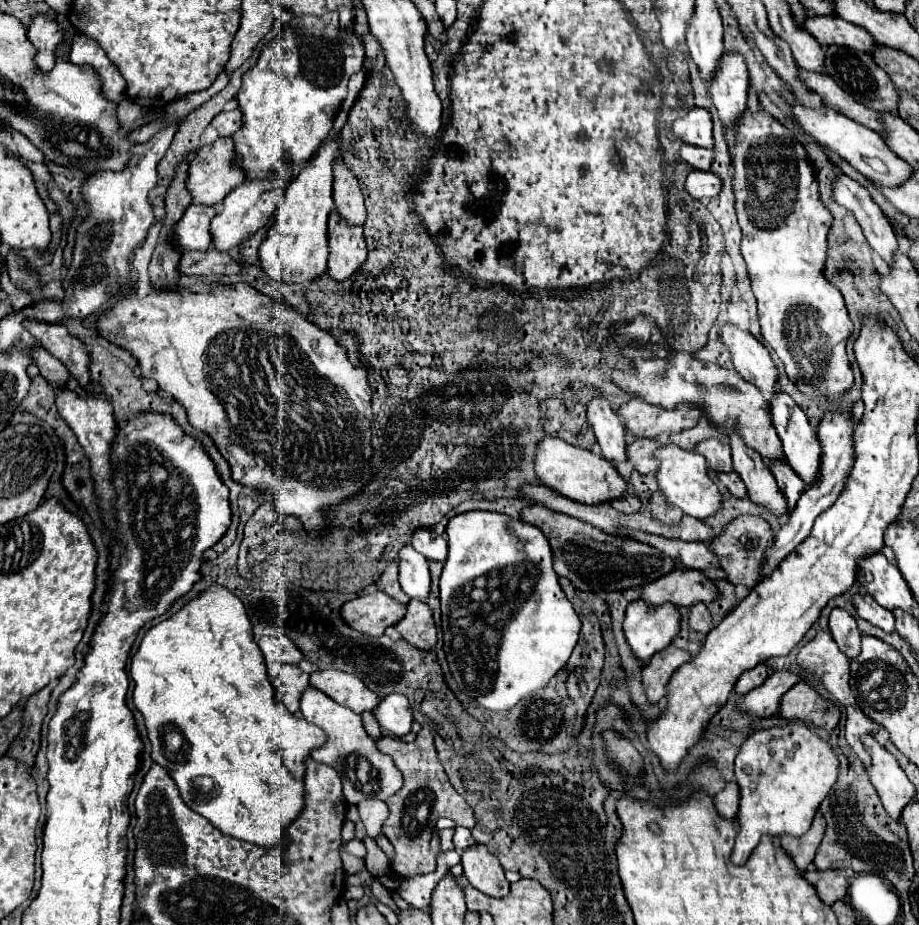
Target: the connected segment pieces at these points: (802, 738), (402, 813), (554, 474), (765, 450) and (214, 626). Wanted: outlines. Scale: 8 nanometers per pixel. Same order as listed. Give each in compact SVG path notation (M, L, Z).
M788 722L754 732L736 756L736 782L740 786L740 832L736 836L732 862L744 864L764 834L802 836L838 778L838 756L826 740L804 722Z
M422 728L416 734L416 740L402 742L400 738L380 738L378 750L392 756L394 764L404 776L404 786L386 800L390 808L390 816L384 824L384 834L392 842L396 856L390 862L390 868L404 878L412 878L418 874L428 874L436 870L436 854L430 850L430 838L432 838L432 824L436 824L438 818L448 816L454 818L458 826L472 828L476 824L472 808L466 804L466 800L452 788L448 776L444 774L444 768L440 760L436 758L434 750L434 738L428 728Z
M548 438L538 444L534 468L544 486L582 504L598 506L604 502L618 500L628 492L628 482L618 474L618 470L608 460L586 448L572 446L560 438Z
M640 316L630 324L614 324L612 328L614 338L620 346L622 356L630 358L632 364L636 366L636 374L626 374L626 372L614 372L614 382L624 388L626 392L632 392L646 402L660 404L664 408L674 408L680 402L694 402L698 404L706 416L722 428L722 432L732 432L734 422L738 420L738 432L744 438L744 442L760 452L760 456L770 464L770 470L778 482L780 492L786 496L786 514L790 514L796 508L798 498L806 490L806 484L802 478L786 464L786 462L776 462L776 460L786 460L782 452L782 442L778 440L778 434L774 432L774 424L770 420L770 402L762 396L754 384L742 380L738 372L720 368L718 364L702 362L696 360L692 354L680 354L668 348L666 340L662 338L660 330L656 328L654 320L650 316Z
M208 588L200 598L190 600L190 604L186 604L170 620L156 624L154 628L148 630L138 652L132 656L130 676L136 684L134 706L142 712L146 720L146 728L148 728L148 738L152 742L152 760L160 764L162 768L166 768L168 774L174 778L184 804L190 806L200 816L204 816L210 824L214 824L214 828L218 828L226 836L258 844L262 848L274 848L276 844L284 842L286 828L298 818L298 814L304 808L304 780L302 778L306 772L306 758L310 756L312 750L320 748L326 742L326 732L318 728L316 724L308 724L304 718L296 718L274 698L274 688L270 684L262 652L254 642L250 620L246 616L246 610L242 608L242 602L232 592L226 592L226 588Z

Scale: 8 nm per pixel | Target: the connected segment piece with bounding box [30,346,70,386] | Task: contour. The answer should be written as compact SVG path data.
M36 346L36 348L30 350L30 356L32 356L34 364L40 368L40 372L46 376L46 380L50 384L62 386L62 384L66 384L70 380L70 374L64 368L64 364L58 358L54 358L50 352L44 352L42 348Z

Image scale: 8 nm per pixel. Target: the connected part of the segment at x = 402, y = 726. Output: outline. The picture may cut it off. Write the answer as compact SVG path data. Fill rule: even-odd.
M388 694L374 710L378 724L394 736L404 736L412 726L412 708L404 694Z

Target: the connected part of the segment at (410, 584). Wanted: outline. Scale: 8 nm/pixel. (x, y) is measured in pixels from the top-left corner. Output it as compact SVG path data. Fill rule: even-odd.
M406 544L398 552L400 556L400 586L410 598L426 600L430 590L430 572L428 572L428 560L412 548L412 544Z

